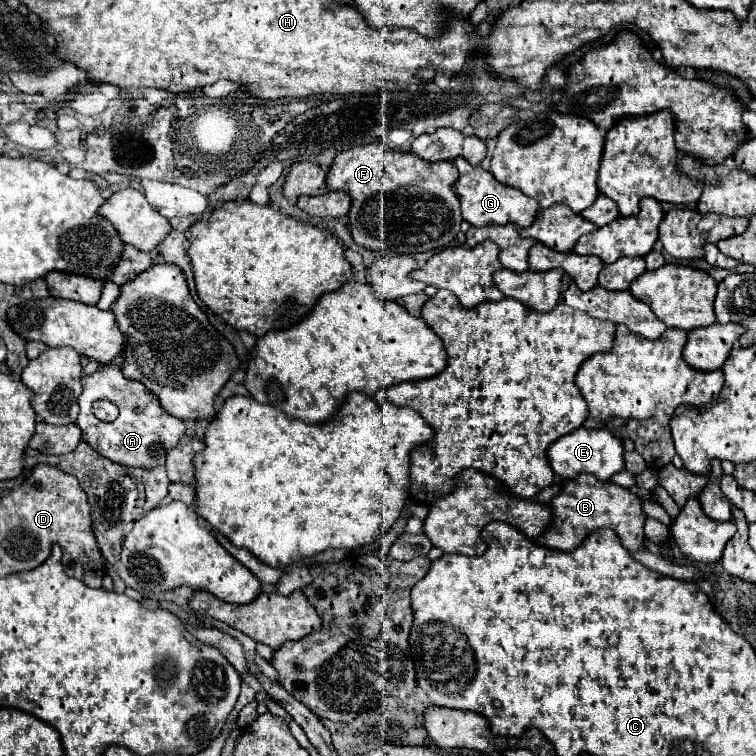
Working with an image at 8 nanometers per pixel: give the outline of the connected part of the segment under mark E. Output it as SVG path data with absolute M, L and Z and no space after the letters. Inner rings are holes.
M578 427L576 431L556 439L546 451L550 467L554 469L556 475L568 479L576 477L578 473L592 473L600 481L610 481L614 473L620 473L624 469L622 455L624 455L622 441L616 435L606 433L604 429L584 429L584 427Z

